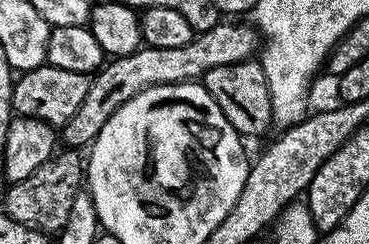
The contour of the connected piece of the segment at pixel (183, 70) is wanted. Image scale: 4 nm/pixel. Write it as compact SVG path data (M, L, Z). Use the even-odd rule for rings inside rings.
M222 20L215 27L211 27L211 31L196 34L183 47L142 47L131 55L114 57L108 63L102 64L92 74L87 96L79 106L79 111L75 111L75 115L71 115L69 122L60 130L60 140L69 147L92 146L99 131L103 131L103 123L107 123L107 119L111 119L111 115L115 115L115 111L119 111L119 107L127 103L127 99L139 95L139 91L152 85L196 81L204 78L205 73L211 71L211 67L227 67L227 63L250 60L259 49L256 28L252 24L232 25L229 21L232 20Z

